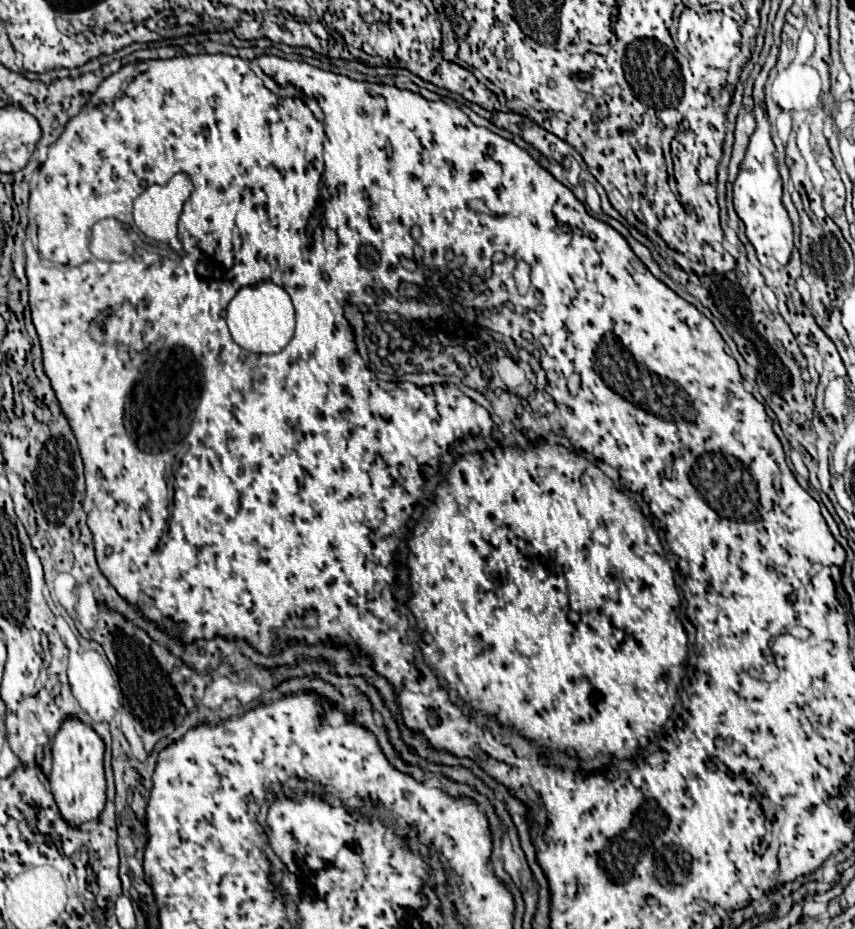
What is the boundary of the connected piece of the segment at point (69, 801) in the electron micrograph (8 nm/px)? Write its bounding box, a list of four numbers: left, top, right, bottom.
[50,720,106,828]

